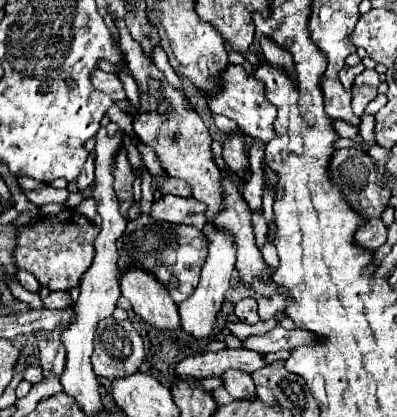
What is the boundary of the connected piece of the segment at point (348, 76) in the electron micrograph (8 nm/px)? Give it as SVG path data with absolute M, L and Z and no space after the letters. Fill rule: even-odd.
M359 63L359 65L355 65L355 67L343 67L343 71L341 71L341 83L343 83L343 87L347 87L347 91L351 89L355 75L361 73L363 69L365 69L363 63Z

